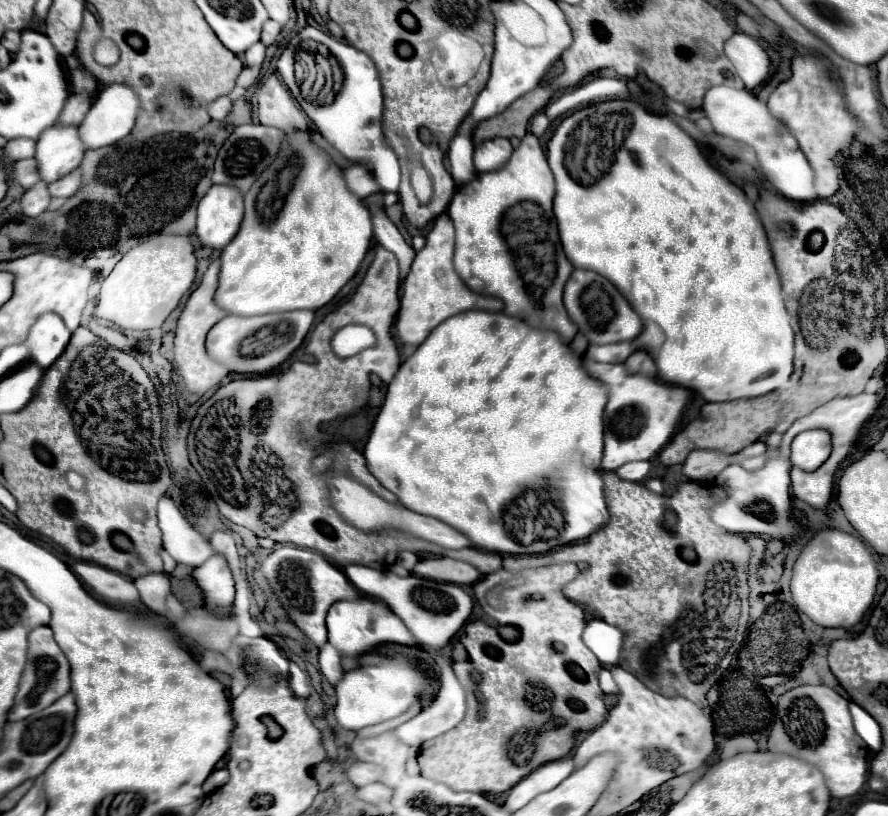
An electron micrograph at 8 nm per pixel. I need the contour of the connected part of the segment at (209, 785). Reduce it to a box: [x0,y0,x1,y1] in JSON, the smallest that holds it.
[202,770,228,794]

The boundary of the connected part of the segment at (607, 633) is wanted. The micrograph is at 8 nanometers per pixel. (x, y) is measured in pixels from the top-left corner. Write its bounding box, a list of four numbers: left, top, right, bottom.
[582,618,622,664]

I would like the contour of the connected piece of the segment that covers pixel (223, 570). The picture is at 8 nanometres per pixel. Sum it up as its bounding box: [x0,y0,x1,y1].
[192,556,234,608]

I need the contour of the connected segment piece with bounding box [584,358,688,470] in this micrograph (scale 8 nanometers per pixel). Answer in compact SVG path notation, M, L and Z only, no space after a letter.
M584 358L584 368L596 380L608 386L608 404L604 408L604 470L618 470L634 460L650 460L662 450L680 420L688 392L680 386L664 386L642 374L630 374L624 364L600 364Z

